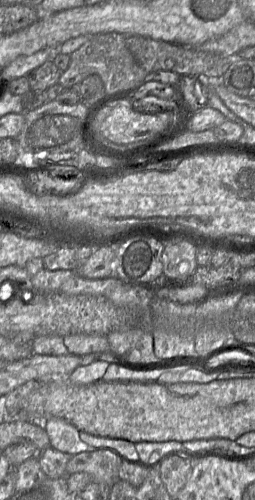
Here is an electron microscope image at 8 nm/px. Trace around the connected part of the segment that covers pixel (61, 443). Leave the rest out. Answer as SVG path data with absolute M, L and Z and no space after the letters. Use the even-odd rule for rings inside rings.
M52 417L44 419L42 423L53 449L70 455L94 449L80 439L80 431L65 419Z

